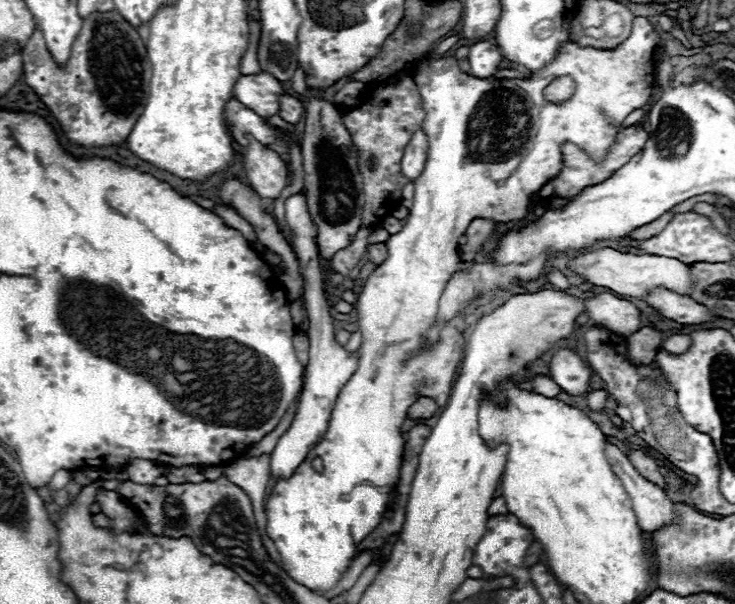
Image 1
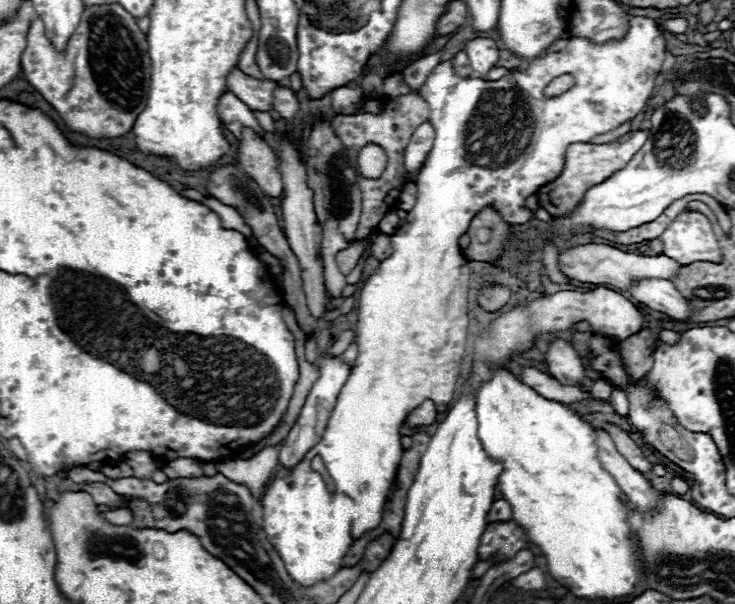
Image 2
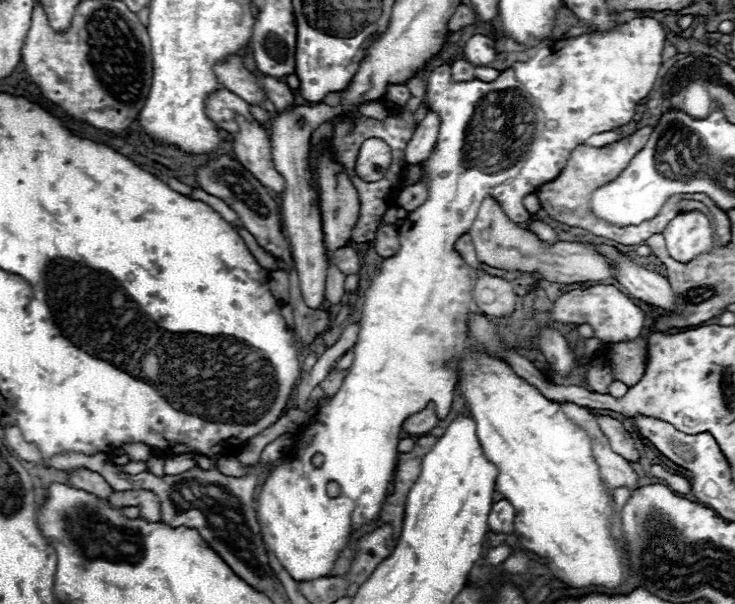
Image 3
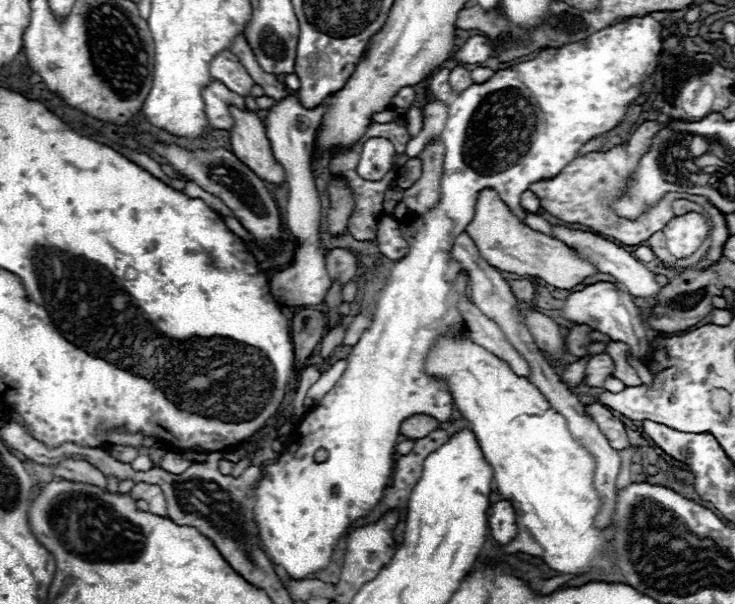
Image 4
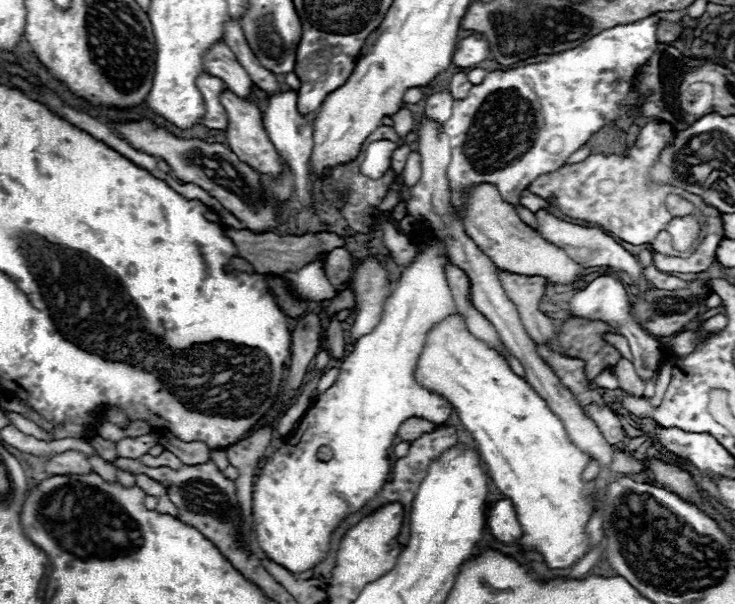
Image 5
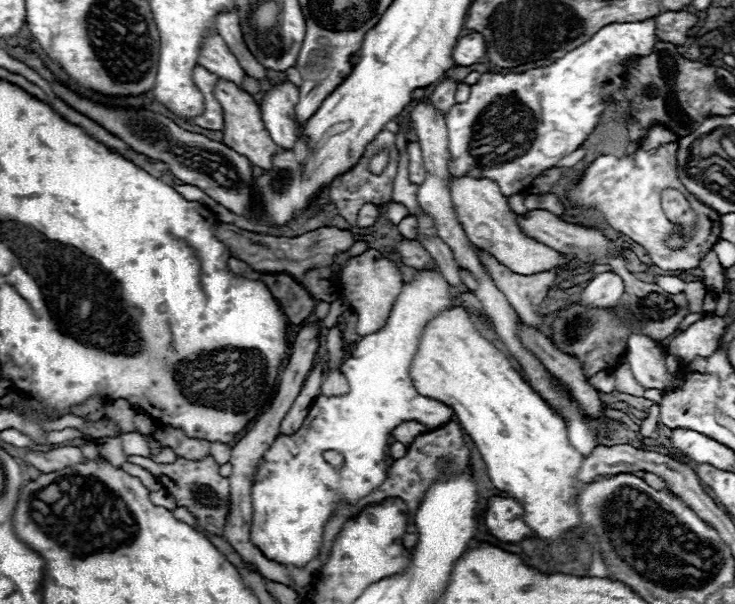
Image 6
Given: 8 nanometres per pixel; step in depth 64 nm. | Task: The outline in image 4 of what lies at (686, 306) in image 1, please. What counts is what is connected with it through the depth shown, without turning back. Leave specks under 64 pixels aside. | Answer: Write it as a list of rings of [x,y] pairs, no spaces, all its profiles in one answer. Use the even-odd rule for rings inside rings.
[[[552,226],[552,238],[562,240],[566,246],[574,248],[578,256],[590,260],[600,272],[612,274],[618,282],[626,284],[632,296],[656,296],[660,292],[660,286],[654,282],[654,274],[640,262],[636,260],[630,252],[620,248],[616,242],[606,240],[604,236],[598,236],[596,232],[584,232],[584,230],[572,230],[568,226]]]

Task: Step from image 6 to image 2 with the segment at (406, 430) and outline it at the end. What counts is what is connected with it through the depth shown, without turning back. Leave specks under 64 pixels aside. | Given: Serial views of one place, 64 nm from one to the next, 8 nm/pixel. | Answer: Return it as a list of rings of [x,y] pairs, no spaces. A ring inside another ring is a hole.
[[[426,400],[422,406],[418,406],[414,412],[410,412],[410,414],[408,414],[406,424],[408,424],[410,428],[430,426],[430,424],[434,424],[434,422],[436,422],[436,416],[438,416],[438,412],[436,412],[434,402],[432,402],[432,400]]]

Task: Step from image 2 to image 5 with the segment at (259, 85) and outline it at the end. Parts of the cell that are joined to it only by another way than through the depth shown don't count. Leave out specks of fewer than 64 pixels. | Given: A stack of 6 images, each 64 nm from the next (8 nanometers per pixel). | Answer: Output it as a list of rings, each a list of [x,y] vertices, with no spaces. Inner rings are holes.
[[[224,42],[214,44],[210,48],[210,52],[206,52],[204,68],[206,68],[208,74],[224,80],[224,84],[230,90],[234,90],[238,96],[248,96],[248,88],[250,88],[252,80],[246,74],[246,70],[238,64],[238,60],[230,52],[230,48],[226,48]]]

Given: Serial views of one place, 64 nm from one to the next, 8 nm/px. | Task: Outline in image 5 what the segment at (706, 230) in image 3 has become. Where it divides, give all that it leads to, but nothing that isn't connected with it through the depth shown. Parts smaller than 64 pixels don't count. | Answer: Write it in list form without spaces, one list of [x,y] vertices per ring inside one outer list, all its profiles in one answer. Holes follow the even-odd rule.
[[[672,218],[668,228],[666,228],[670,234],[672,234],[672,240],[674,240],[674,248],[676,250],[686,250],[698,236],[700,232],[700,226],[696,222],[696,218]]]

